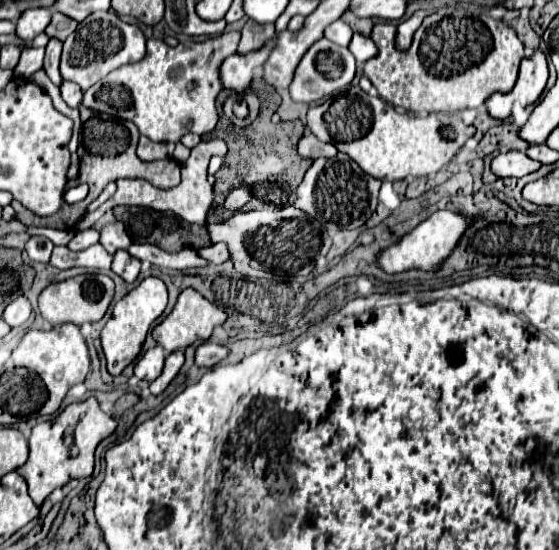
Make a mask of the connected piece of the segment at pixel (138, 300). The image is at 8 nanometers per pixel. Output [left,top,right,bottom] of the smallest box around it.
[100,276,168,376]

